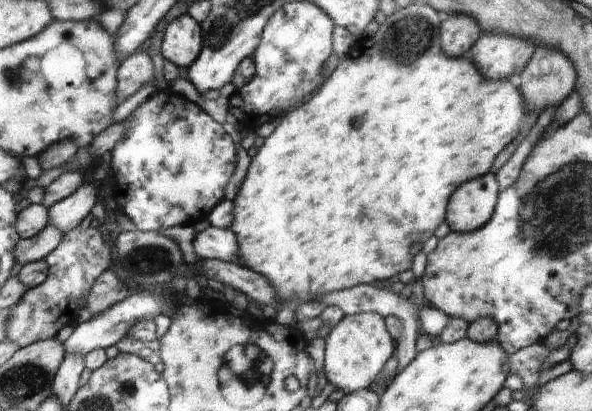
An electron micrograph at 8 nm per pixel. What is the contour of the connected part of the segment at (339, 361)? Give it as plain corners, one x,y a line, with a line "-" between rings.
376,312
345,314
325,338
323,372
327,383
345,394
371,389
382,367
394,353
394,341
387,329
386,317

